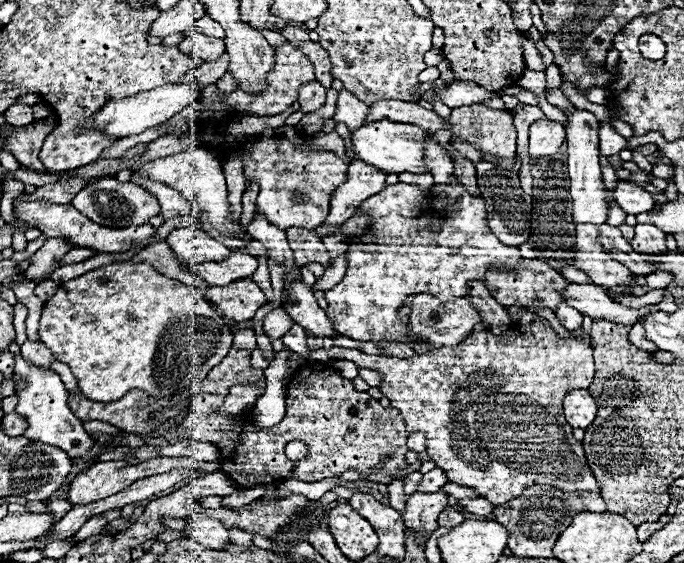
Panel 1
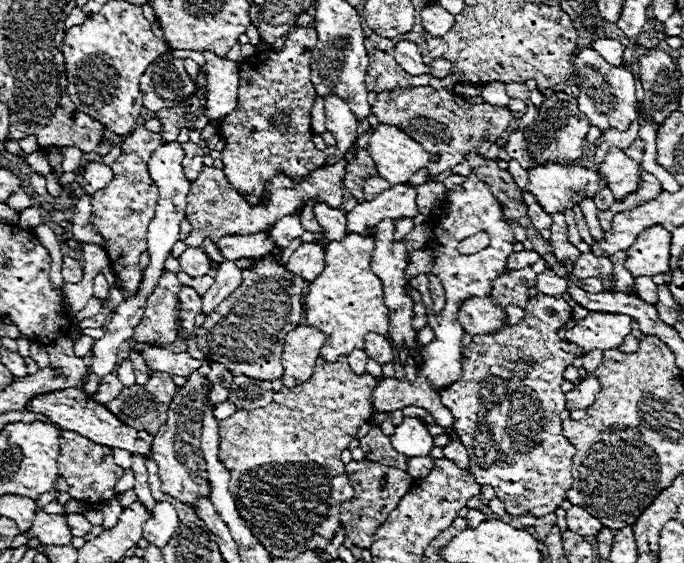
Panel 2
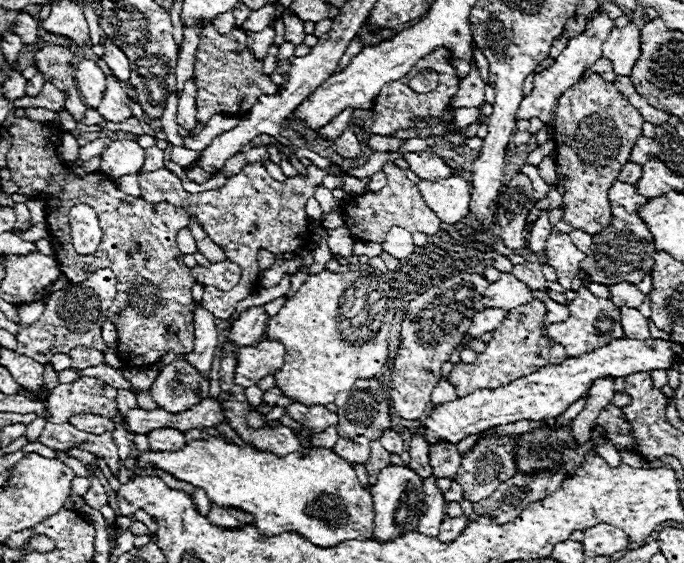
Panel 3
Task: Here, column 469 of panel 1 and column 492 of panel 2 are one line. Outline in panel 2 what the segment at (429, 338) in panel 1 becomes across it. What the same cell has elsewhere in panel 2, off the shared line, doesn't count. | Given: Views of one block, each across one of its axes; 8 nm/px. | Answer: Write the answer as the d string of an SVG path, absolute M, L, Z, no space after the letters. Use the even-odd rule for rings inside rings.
M468 298L458 312L460 324L470 336L496 334L506 328L506 306L496 306L490 298Z

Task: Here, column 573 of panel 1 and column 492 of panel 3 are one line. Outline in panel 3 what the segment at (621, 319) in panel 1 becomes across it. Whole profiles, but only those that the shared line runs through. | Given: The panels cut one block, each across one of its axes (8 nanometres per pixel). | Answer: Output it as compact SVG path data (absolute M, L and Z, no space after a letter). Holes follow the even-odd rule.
M502 272L498 282L492 282L484 294L484 304L490 308L516 308L532 300L532 290L514 274Z

